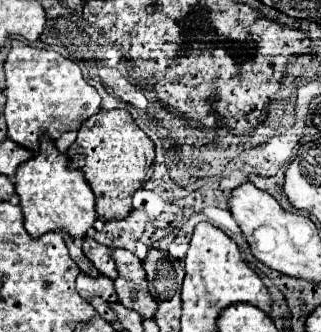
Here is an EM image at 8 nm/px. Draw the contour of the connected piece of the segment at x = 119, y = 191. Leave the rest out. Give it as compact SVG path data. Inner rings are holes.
M99 110L81 124L77 140L69 146L69 160L73 168L83 170L101 218L125 218L133 210L131 196L153 174L155 148L149 136L133 122L127 110Z

